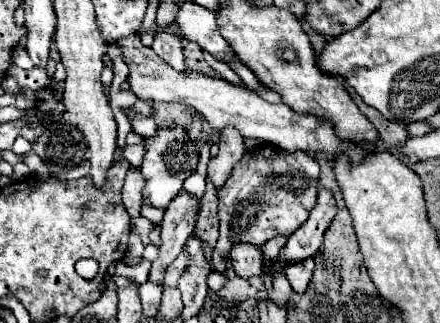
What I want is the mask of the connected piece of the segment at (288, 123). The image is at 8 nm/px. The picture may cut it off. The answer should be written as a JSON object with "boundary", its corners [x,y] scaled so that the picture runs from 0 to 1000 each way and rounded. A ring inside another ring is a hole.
{"boundary":[[[311,105],[284,111],[266,136],[280,149],[280,186],[293,204],[289,254],[298,260],[298,285],[307,285],[320,310],[416,319],[425,331],[443,334],[452,353],[461,353],[461,365],[489,402],[530,390],[534,402],[543,402],[552,427],[602,433],[611,446],[630,446],[652,471],[670,471],[670,464],[689,464],[702,477],[734,471],[752,489],[757,471],[775,452],[748,378],[730,378],[711,359],[675,359],[648,322],[616,322],[598,310],[589,291],[580,291],[575,279],[520,260],[516,248],[475,241],[452,223],[411,229],[393,217],[370,180],[361,180],[348,149],[325,142]]]}

